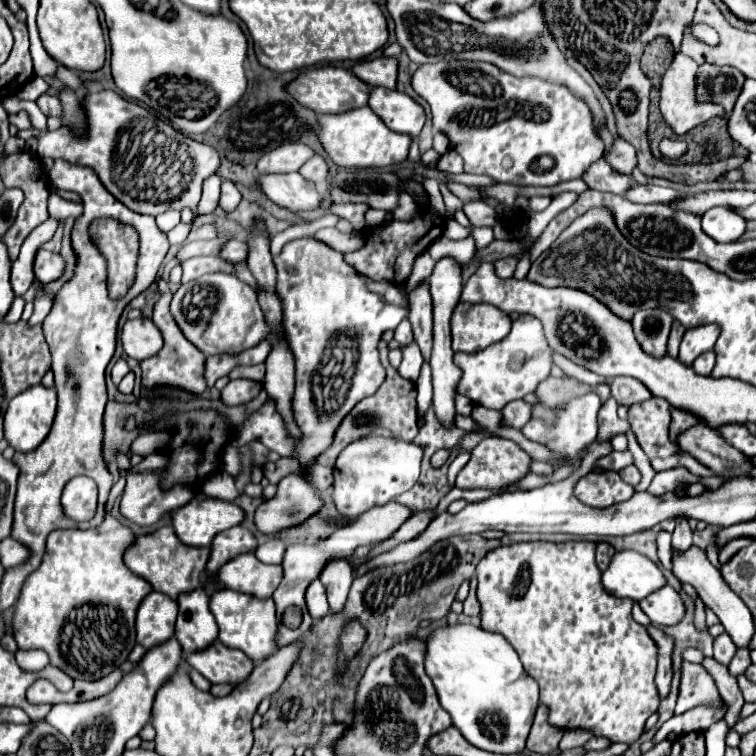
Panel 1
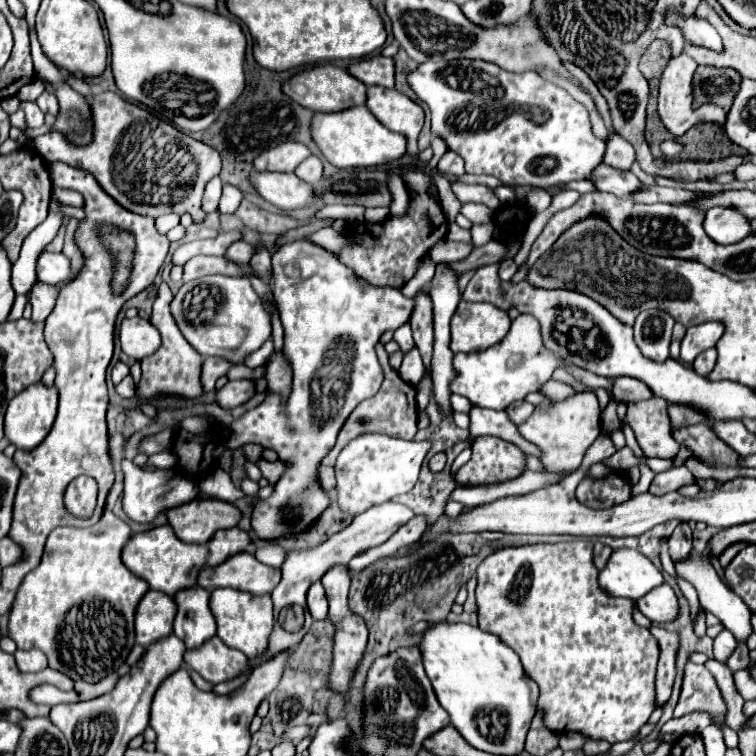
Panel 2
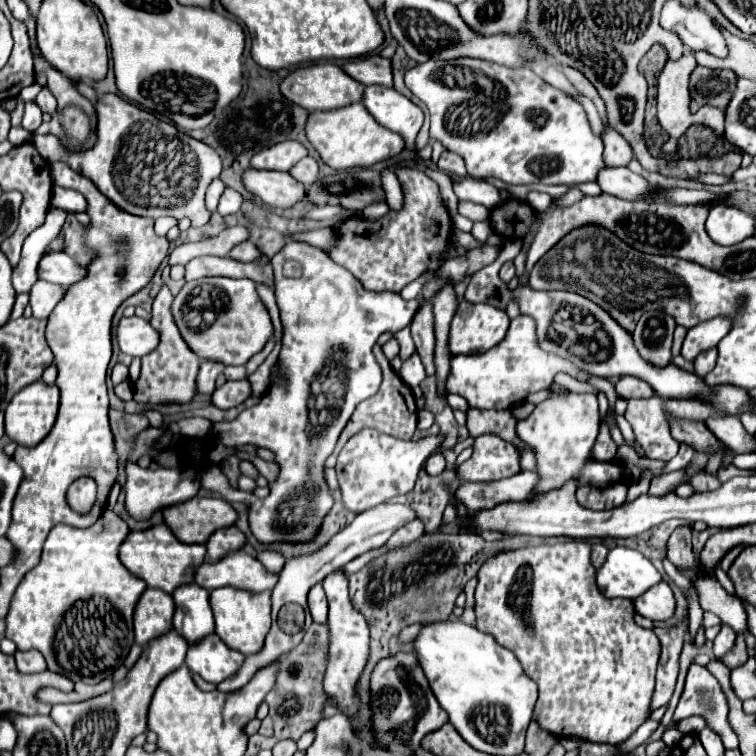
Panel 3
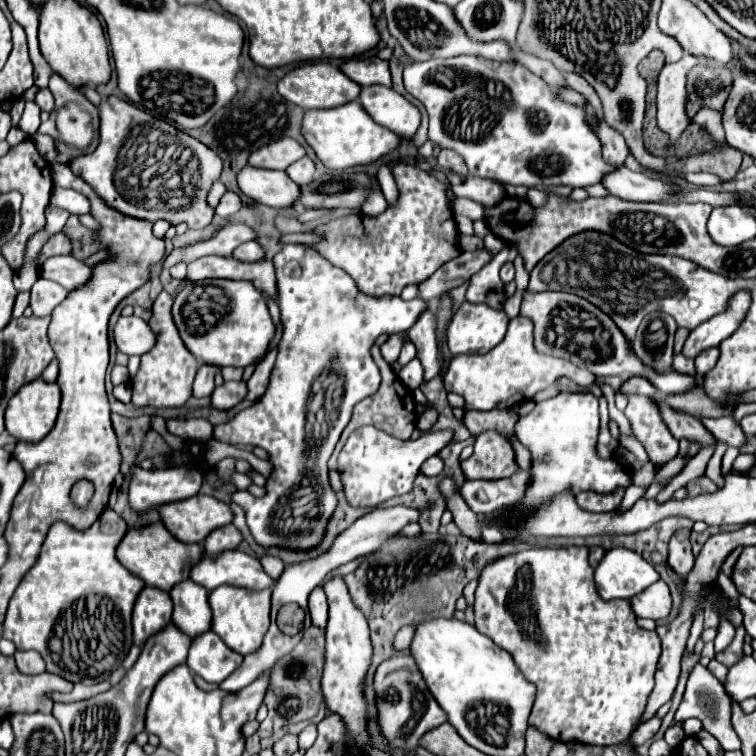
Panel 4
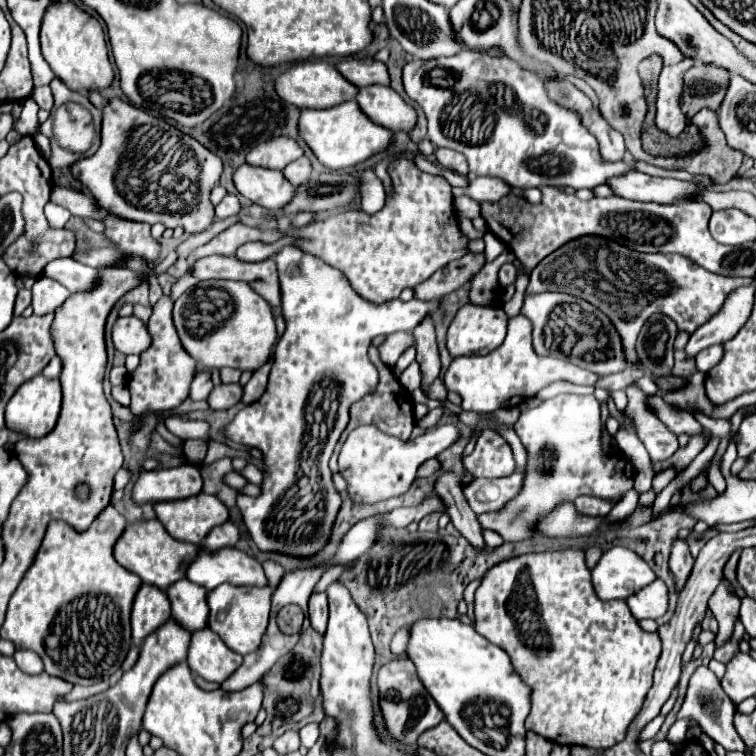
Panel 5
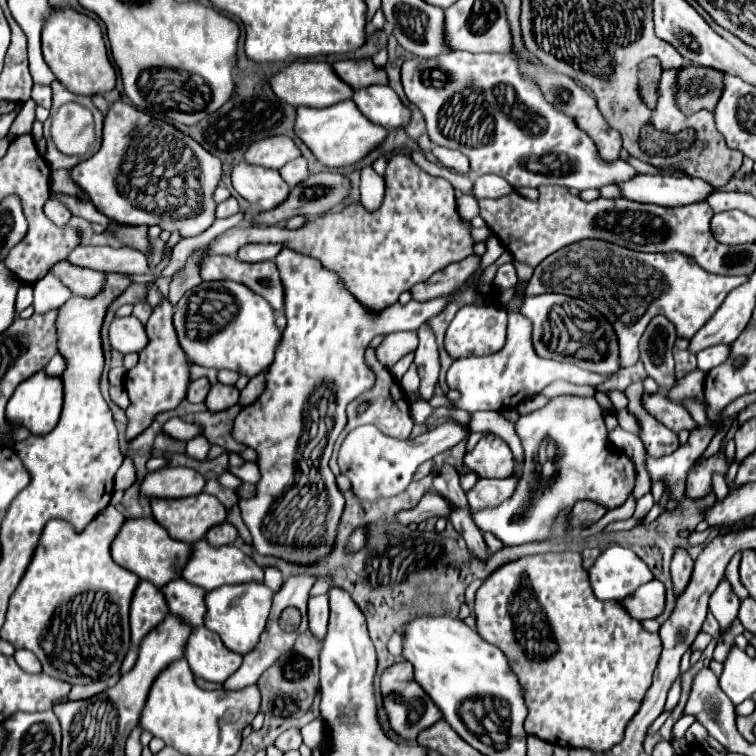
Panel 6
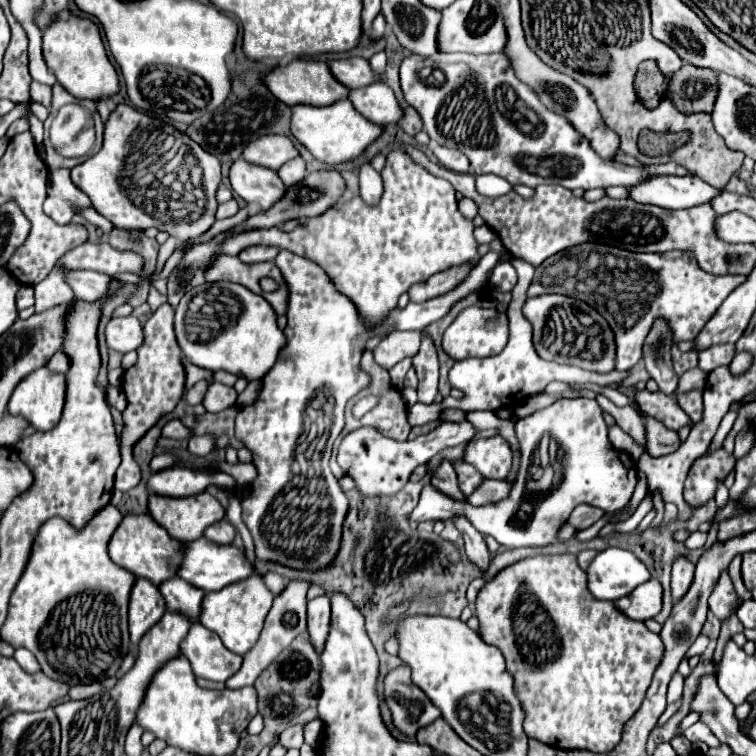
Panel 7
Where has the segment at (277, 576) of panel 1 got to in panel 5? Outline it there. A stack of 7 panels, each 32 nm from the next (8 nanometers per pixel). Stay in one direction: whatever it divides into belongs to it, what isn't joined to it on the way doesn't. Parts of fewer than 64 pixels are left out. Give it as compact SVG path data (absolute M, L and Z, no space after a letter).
M200 544L198 556L186 570L186 578L208 592L218 584L228 582L234 586L266 586L266 576L262 566L238 548L222 548L210 552Z

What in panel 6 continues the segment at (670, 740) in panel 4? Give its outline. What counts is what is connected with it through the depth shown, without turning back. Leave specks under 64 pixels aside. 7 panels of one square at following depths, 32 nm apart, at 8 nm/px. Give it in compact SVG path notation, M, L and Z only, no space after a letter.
M685 715L676 724L672 730L673 739L684 737L686 730L696 721L693 715Z

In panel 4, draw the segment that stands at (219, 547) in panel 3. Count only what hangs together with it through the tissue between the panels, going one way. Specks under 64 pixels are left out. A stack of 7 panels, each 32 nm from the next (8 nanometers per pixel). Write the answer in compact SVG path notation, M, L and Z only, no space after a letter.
M226 524L208 534L208 538L204 540L204 550L208 552L208 556L218 556L228 548L236 548L240 542L242 534L238 532L238 528L234 524Z

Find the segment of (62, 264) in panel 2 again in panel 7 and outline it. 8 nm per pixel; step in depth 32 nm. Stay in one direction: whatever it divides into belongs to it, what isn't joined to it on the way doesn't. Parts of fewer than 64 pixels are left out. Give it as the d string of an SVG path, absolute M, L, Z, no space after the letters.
M80 270L80 272L72 272L72 276L68 276L68 284L72 284L76 298L86 300L86 302L98 302L108 296L110 276L102 274L102 272Z

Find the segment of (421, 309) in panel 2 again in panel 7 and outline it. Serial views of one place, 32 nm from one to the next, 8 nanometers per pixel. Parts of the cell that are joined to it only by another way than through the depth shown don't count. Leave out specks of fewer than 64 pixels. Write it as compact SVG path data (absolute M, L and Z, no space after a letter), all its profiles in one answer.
M422 334L422 346L412 358L412 366L418 376L418 402L432 404L438 394L438 358L428 334Z

